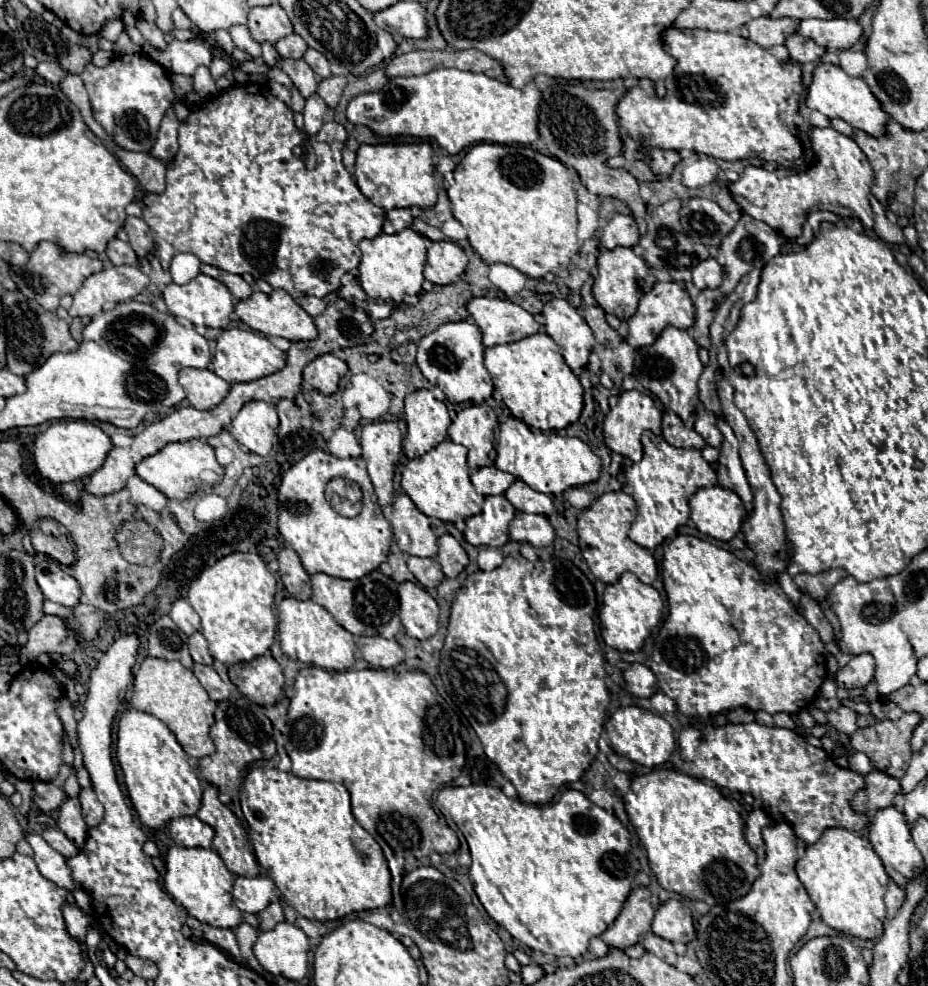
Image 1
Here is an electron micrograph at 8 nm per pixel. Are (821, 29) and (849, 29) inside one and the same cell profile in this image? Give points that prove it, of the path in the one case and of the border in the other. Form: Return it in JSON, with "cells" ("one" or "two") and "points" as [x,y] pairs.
{"cells":"one","points":[[835,29]]}

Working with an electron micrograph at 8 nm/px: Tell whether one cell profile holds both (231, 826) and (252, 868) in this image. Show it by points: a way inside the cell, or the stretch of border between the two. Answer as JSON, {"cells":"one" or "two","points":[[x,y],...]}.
{"cells":"one","points":[[241,839]]}

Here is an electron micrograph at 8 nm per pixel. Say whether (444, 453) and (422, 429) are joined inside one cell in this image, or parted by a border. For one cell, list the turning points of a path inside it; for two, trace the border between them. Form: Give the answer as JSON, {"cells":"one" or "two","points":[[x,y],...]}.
{"cells":"two","points":[[406,460],[424,456],[426,452],[431,452],[436,446],[438,446],[438,444],[441,444],[444,440],[449,439]]}

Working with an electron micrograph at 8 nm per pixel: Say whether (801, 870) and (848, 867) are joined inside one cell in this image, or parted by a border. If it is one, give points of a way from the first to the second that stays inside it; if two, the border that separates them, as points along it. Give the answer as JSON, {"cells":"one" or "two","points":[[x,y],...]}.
{"cells":"one","points":[[813,883],[838,877]]}

